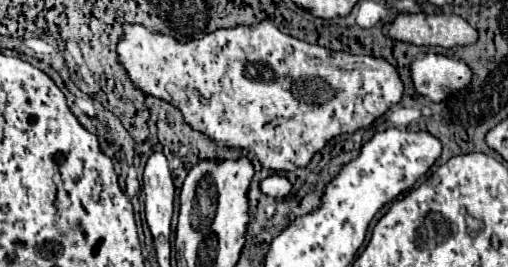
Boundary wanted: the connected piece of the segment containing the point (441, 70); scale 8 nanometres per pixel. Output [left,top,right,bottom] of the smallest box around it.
[410,54,472,102]

